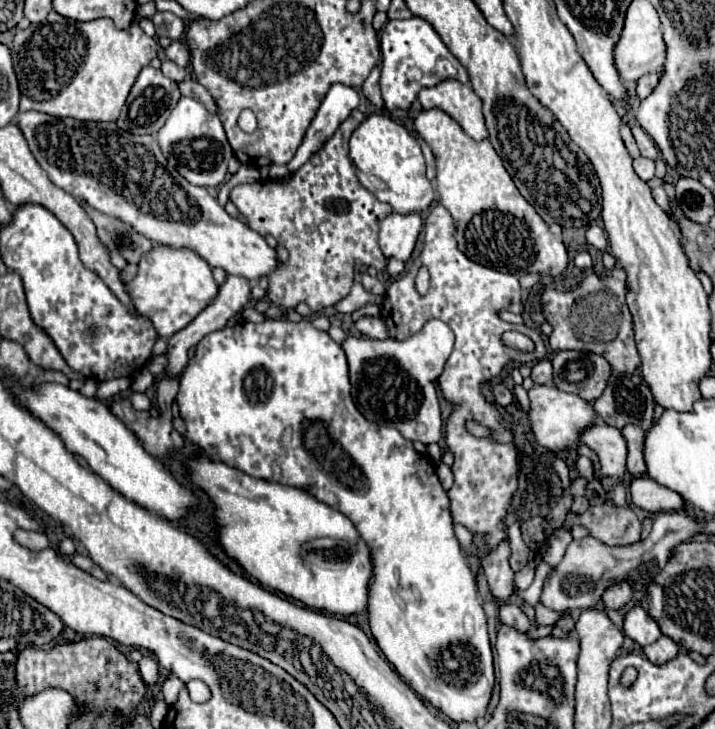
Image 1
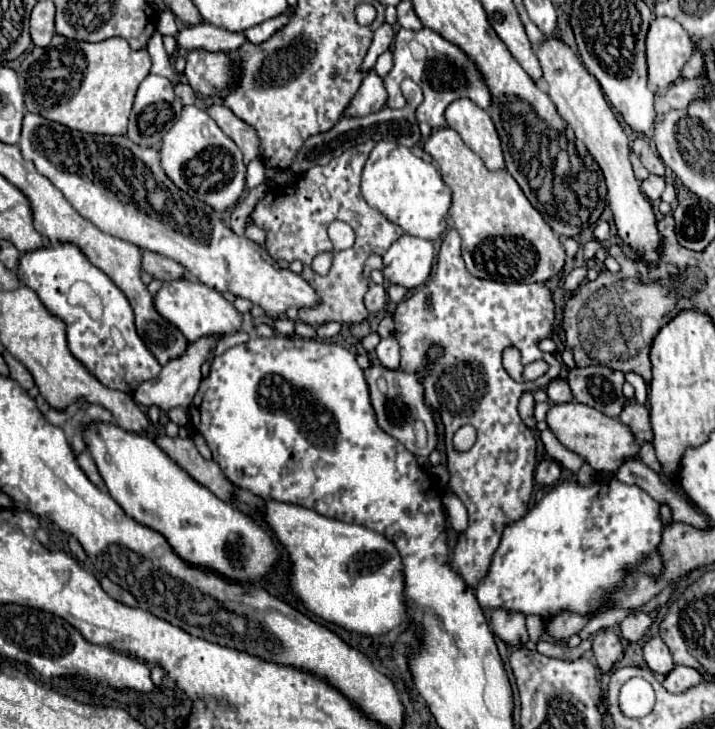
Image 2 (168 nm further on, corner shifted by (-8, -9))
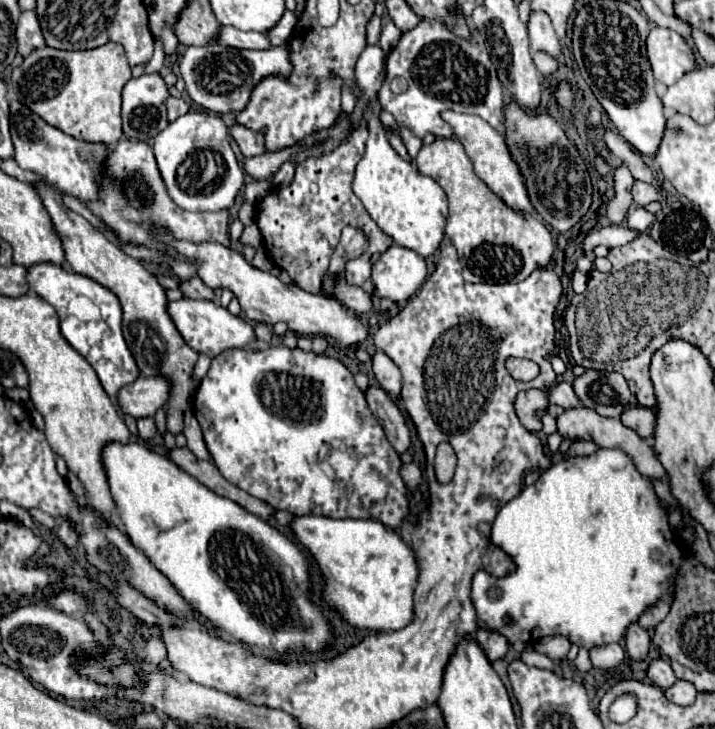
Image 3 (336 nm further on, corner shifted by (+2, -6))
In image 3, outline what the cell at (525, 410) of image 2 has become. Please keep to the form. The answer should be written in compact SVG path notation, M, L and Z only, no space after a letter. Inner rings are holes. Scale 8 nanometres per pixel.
M535 388L519 392L517 402L515 402L515 410L517 410L521 424L525 424L525 428L529 428L531 432L539 432L543 428L541 418L547 408L549 408L547 394L543 390L535 390Z

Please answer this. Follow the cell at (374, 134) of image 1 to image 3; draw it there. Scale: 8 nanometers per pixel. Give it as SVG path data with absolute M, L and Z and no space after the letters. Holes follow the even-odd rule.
M379 100L368 102L363 120L369 128L367 152L357 164L353 192L363 202L369 216L377 222L377 226L393 238L397 246L417 252L421 258L429 258L437 252L445 238L445 222L447 222L447 196L443 188L429 176L421 176L411 162L403 160L389 144L379 113L382 107Z

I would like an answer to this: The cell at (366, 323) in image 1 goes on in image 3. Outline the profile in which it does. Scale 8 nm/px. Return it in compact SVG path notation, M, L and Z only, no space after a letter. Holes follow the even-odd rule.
M377 352L373 356L373 372L375 372L379 386L385 392L389 392L395 400L399 400L403 378L401 378L399 368L393 364L393 360L389 360L389 356L385 356L383 352Z

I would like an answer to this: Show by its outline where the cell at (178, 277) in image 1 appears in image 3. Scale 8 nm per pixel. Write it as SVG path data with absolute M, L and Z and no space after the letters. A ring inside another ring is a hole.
M183 298L177 302L169 302L169 314L185 338L185 342L199 354L207 354L209 358L215 358L217 354L229 350L229 348L249 348L249 344L255 340L253 326L245 322L239 316L229 314L227 308L217 306L215 302L209 300L191 300Z

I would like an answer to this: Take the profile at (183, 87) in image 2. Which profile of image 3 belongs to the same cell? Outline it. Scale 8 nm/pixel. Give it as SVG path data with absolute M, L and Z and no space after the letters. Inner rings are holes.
M169 96L169 100L167 100L167 112L169 112L169 122L173 122L173 120L177 120L179 116L183 116L185 112L189 112L189 106L187 106L185 100Z

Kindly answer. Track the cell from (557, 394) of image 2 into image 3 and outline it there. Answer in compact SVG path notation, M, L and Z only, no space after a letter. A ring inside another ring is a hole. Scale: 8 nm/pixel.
M559 382L557 386L553 386L549 390L549 402L557 404L557 406L561 406L565 410L581 406L581 400L577 398L577 394L573 392L573 386L569 382Z

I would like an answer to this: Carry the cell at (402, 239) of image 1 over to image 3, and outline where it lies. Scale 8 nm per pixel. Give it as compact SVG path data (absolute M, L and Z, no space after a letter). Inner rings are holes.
M393 244L373 264L371 280L375 284L377 298L389 298L391 302L407 302L425 282L425 260L407 248Z

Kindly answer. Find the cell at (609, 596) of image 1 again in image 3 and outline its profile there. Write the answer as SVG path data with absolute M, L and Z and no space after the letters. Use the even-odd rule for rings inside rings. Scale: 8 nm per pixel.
M639 624L629 626L629 632L625 636L625 650L627 650L627 656L637 660L637 662L647 658L647 654L649 654L649 634Z

